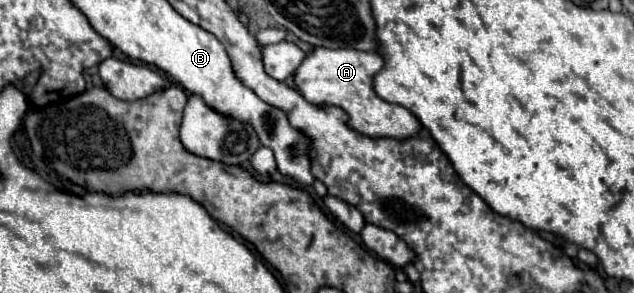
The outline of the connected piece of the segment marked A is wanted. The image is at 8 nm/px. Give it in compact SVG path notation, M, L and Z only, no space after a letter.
M313 47L301 65L293 73L293 81L299 93L315 107L341 107L347 113L347 125L363 135L381 137L389 135L395 139L405 139L417 131L419 121L401 105L385 103L377 99L373 91L373 75L381 71L383 59L377 51L357 51L357 49L327 49Z

